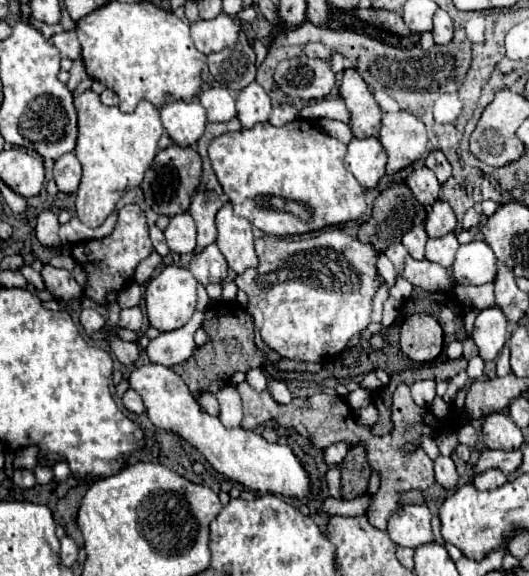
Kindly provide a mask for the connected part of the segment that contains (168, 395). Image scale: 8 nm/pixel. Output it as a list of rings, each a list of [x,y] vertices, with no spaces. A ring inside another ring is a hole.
[[[159,363],[143,365],[131,373],[129,385],[139,391],[147,407],[147,417],[155,427],[173,431],[189,441],[211,463],[211,467],[227,479],[239,481],[241,485],[259,493],[285,497],[303,497],[309,493],[309,477],[287,445],[269,443],[257,431],[247,431],[241,427],[229,429],[221,425],[219,417],[213,417],[199,407],[185,381],[169,367]]]

